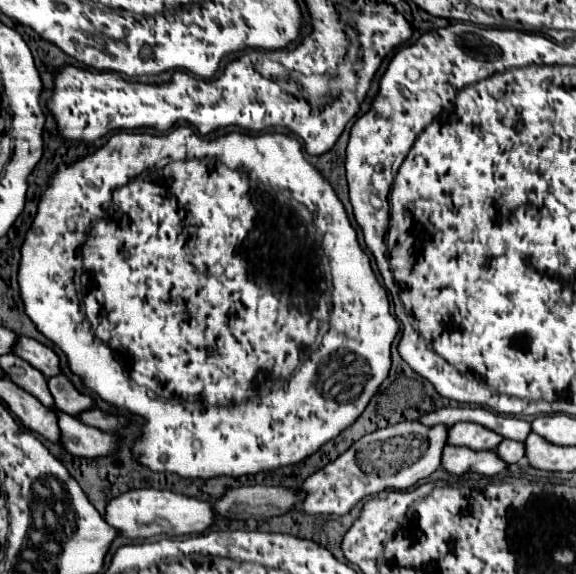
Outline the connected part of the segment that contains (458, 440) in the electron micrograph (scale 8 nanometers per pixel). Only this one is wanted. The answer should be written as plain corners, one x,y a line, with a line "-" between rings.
459,422
453,424
447,430
447,444
451,446
467,446
471,450
493,450
503,438
495,432
489,432
487,428
481,428
477,424

